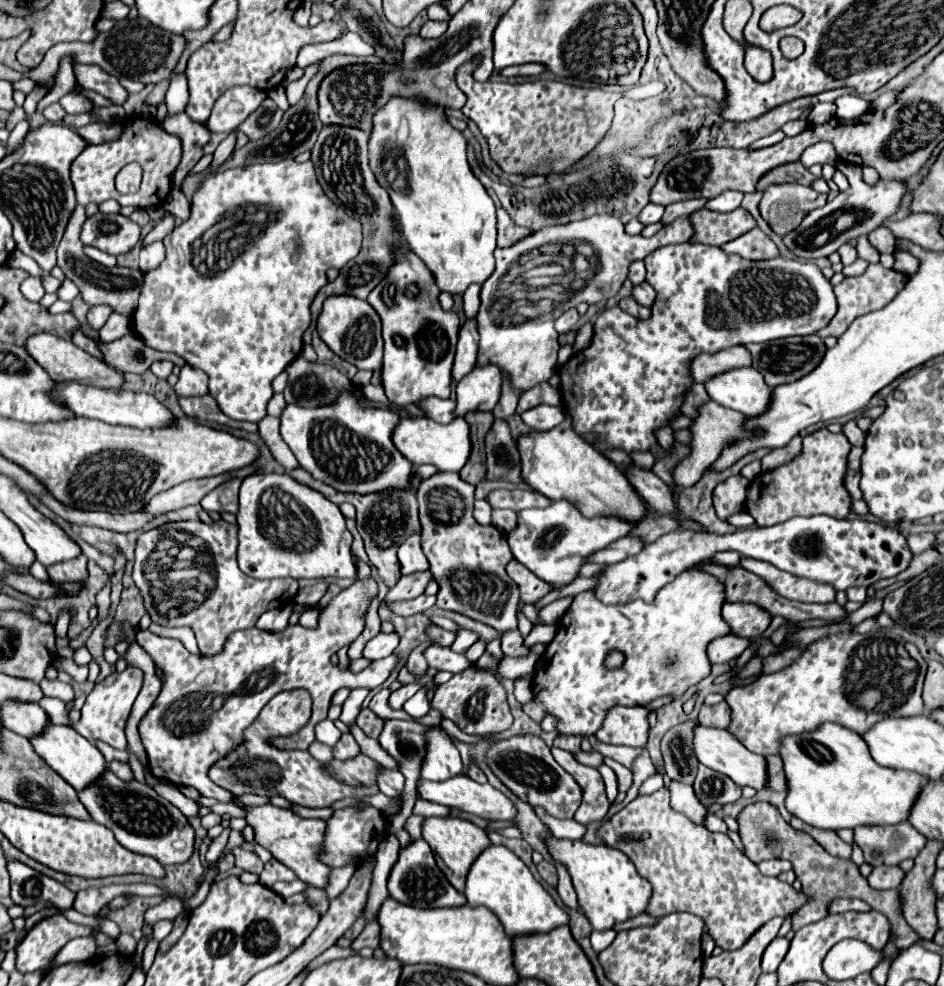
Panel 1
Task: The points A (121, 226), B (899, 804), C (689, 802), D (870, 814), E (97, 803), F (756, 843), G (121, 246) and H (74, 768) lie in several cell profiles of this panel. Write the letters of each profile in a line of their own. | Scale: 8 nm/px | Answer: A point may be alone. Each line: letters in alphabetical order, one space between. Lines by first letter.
A G
B D
C
E
F
H

